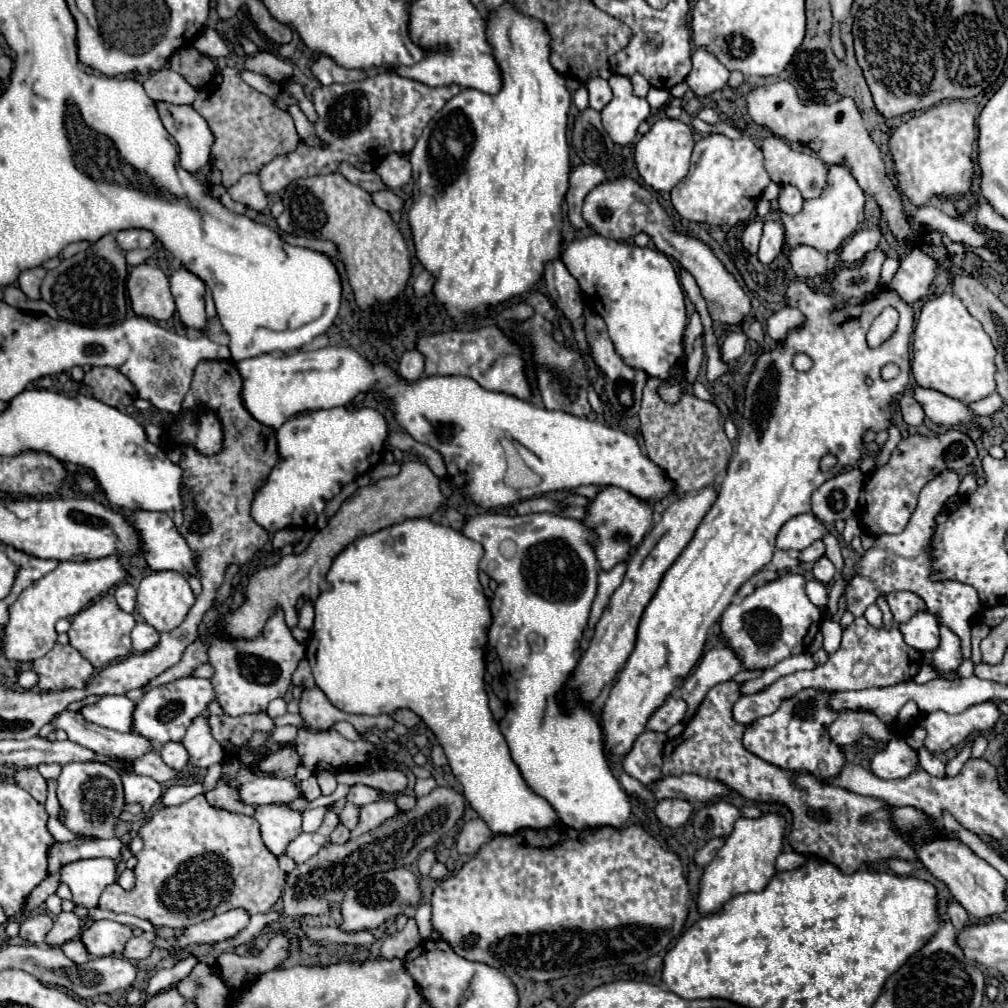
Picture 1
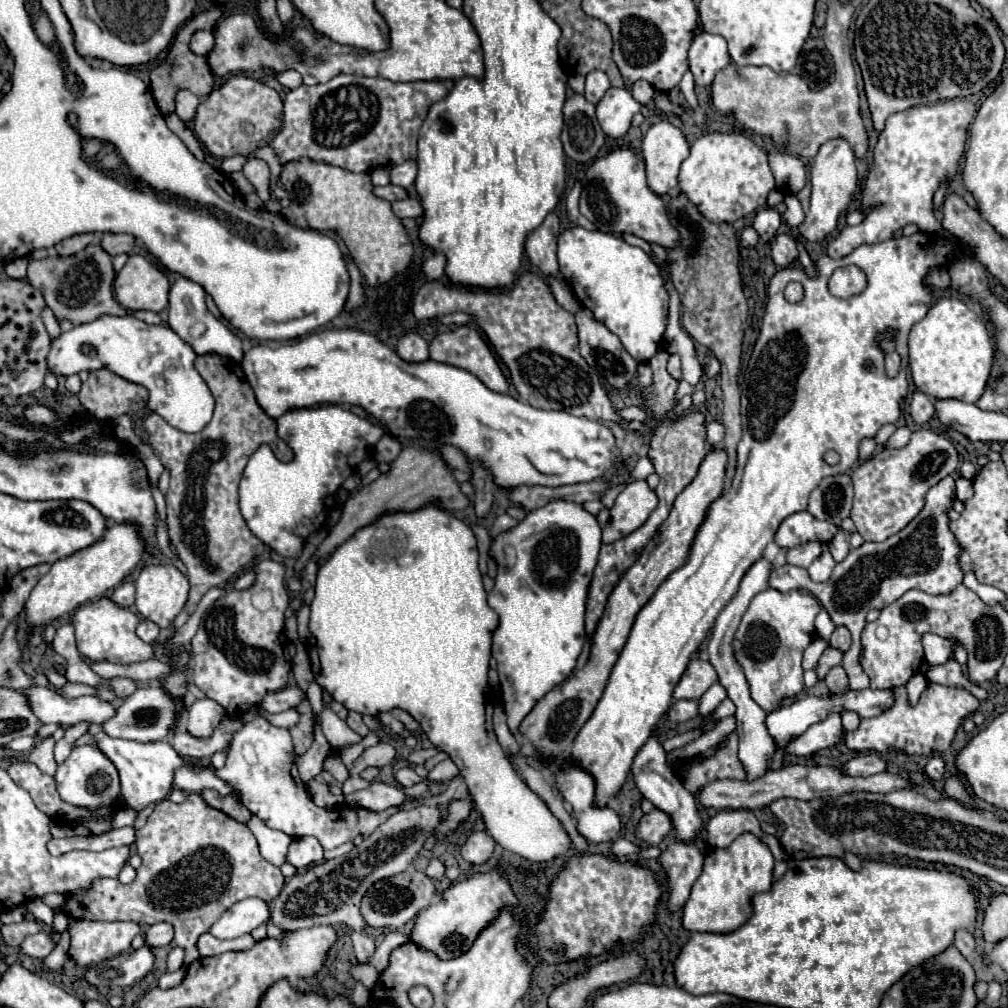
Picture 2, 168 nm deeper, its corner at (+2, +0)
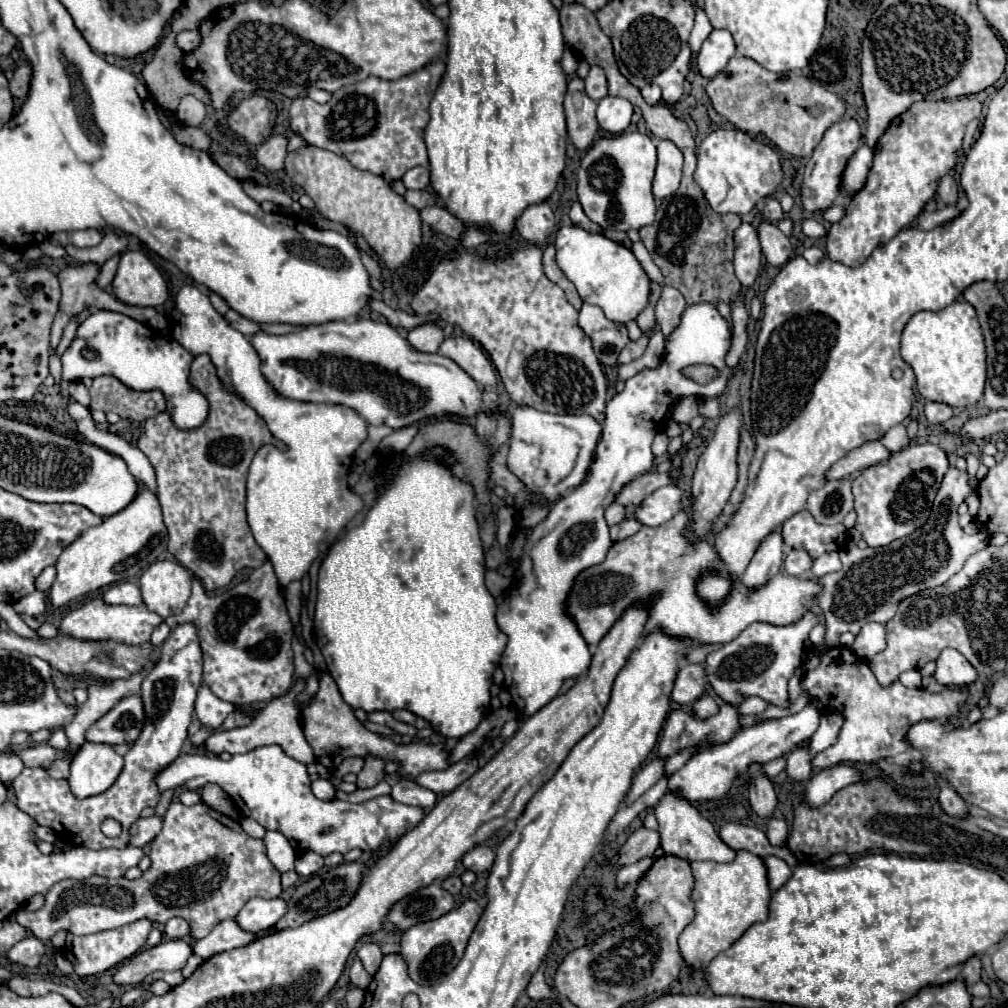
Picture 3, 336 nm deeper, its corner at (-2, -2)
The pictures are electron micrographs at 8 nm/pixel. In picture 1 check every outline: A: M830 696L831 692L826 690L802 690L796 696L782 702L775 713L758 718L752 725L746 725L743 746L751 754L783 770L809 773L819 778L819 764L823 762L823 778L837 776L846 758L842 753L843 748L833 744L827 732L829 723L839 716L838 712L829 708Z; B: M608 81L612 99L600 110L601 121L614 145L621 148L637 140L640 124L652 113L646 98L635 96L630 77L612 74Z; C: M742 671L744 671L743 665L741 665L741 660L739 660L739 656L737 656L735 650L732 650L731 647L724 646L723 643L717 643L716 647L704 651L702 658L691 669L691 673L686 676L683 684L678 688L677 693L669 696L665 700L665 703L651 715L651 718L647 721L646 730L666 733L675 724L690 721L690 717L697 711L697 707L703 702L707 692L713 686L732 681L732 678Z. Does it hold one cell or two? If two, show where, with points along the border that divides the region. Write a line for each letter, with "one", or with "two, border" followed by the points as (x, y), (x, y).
A: one
B: one
C: two, border (675, 693), (686, 703), (687, 709), (683, 717), (685, 721)

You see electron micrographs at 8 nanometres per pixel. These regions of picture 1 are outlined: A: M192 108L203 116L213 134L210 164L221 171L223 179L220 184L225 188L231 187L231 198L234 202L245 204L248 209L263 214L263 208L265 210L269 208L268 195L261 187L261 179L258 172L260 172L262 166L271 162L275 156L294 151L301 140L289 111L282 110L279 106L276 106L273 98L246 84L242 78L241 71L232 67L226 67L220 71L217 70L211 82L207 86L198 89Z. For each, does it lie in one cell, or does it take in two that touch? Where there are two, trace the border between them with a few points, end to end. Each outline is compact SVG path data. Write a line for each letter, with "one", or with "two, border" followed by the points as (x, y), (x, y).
A: two, border (257, 173), (247, 172), (230, 186)

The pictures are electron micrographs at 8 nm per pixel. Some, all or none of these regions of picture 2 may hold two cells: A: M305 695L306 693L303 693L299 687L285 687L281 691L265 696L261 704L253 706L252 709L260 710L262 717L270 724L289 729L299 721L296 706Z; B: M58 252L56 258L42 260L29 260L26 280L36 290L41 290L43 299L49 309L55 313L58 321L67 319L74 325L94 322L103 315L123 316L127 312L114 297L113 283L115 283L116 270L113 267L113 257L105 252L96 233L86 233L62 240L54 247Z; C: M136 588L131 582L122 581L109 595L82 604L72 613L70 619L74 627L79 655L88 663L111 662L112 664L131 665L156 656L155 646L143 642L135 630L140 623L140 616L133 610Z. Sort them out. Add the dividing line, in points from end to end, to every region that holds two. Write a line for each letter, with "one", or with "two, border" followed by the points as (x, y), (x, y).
A: two, border (260, 704), (269, 713), (277, 713), (290, 708), (295, 709)
B: two, border (97, 239), (70, 255), (58, 255)
C: two, border (109, 595), (114, 602), (122, 607), (132, 609)

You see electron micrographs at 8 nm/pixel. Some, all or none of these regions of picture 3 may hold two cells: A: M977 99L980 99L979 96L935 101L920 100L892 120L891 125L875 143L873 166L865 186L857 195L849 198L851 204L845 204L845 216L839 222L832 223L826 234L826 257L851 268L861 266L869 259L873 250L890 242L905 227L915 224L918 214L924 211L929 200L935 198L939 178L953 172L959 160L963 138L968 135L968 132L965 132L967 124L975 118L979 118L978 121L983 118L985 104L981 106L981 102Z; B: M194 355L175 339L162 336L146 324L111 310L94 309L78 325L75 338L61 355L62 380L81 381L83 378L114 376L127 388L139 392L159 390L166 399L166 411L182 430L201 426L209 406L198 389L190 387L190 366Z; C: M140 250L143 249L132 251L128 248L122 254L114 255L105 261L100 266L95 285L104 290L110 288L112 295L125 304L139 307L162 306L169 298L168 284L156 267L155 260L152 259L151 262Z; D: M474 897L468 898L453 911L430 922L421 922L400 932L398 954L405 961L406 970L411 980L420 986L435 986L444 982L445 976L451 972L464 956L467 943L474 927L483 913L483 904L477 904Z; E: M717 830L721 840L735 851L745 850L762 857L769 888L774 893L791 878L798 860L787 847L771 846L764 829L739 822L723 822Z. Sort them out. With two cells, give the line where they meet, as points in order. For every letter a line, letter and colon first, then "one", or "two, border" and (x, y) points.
A: one
B: one
C: two, border (120, 255), (114, 272), (110, 288)
D: one
E: two, border (762, 857), (769, 854), (776, 855), (793, 867)

